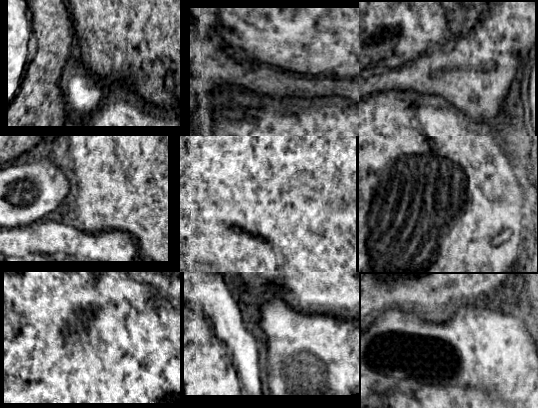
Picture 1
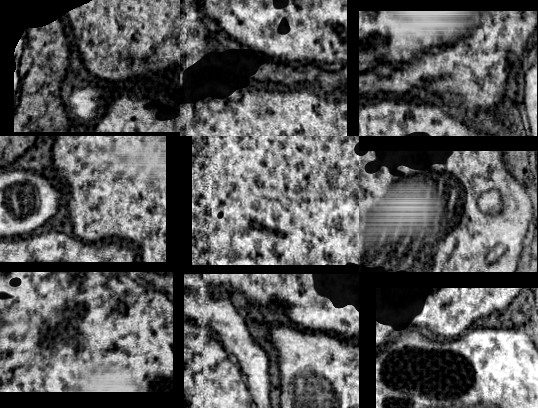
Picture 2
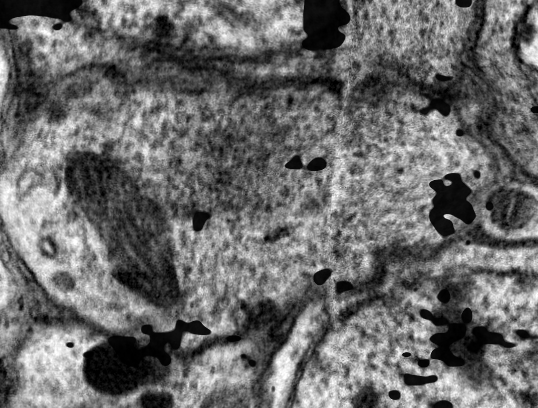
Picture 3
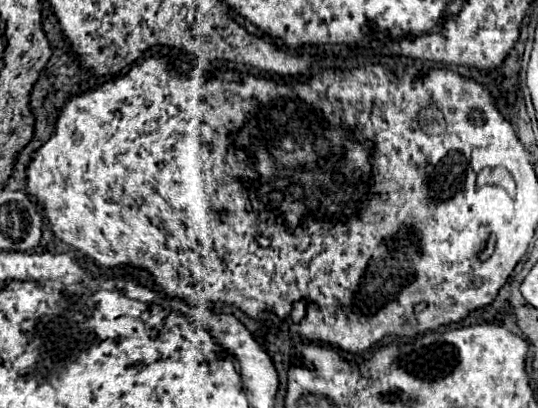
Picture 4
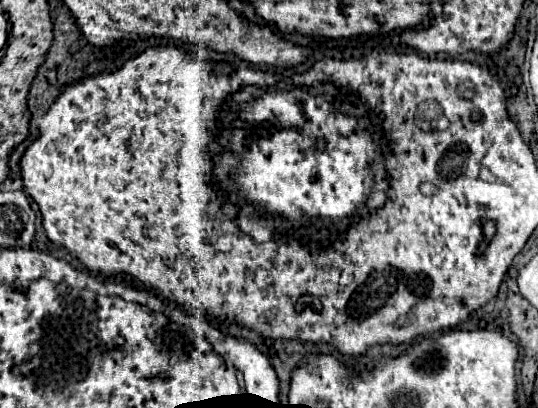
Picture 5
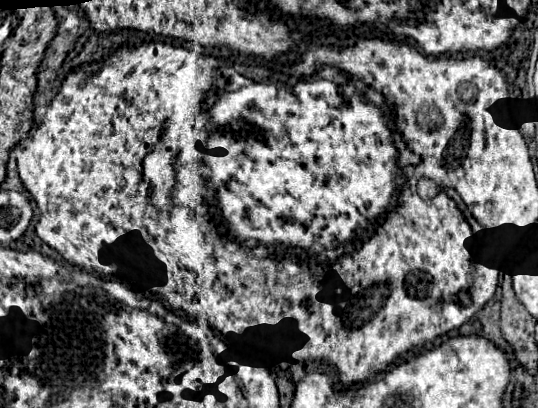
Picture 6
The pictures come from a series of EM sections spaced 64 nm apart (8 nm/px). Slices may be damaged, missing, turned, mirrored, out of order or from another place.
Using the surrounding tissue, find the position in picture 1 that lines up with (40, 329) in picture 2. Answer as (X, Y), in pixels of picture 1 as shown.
(62, 331)

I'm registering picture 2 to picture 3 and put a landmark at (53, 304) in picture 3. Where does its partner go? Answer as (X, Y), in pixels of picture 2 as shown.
(506, 313)

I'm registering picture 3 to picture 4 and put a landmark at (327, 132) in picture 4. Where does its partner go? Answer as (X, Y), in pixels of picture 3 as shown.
(214, 123)

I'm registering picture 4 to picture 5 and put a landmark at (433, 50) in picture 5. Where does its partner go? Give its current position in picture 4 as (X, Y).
(429, 54)

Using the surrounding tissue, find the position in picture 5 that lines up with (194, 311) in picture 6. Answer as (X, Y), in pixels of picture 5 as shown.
(191, 307)

